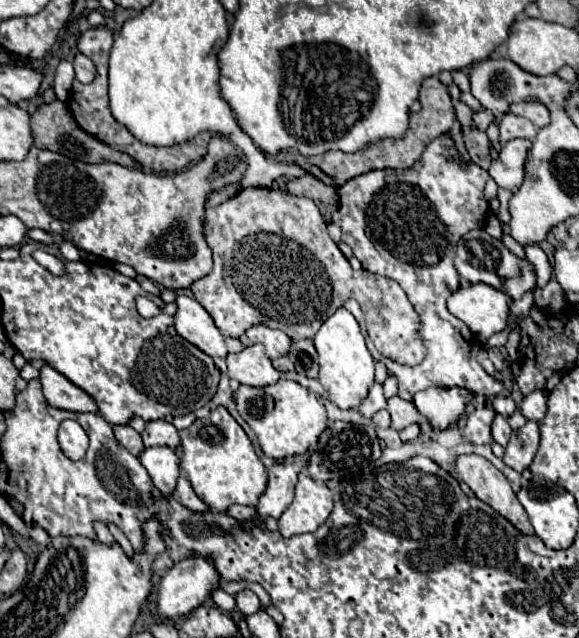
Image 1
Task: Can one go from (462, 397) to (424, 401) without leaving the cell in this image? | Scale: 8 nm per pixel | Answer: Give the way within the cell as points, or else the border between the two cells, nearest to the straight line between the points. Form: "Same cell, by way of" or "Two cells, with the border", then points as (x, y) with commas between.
Same cell, by way of (443, 406)

